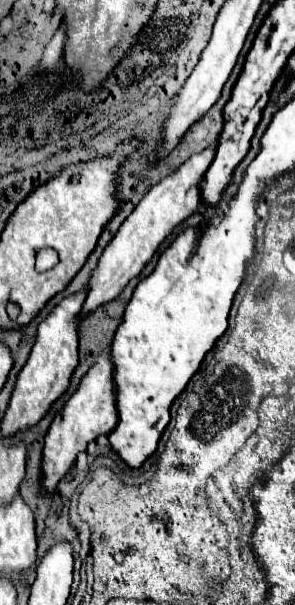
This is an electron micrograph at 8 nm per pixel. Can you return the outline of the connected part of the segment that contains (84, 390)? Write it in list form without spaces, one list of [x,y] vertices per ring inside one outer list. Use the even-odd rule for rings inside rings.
[[[102,353],[96,363],[88,369],[82,377],[74,395],[64,403],[64,409],[54,417],[44,445],[44,459],[42,459],[42,487],[54,489],[64,473],[76,461],[76,455],[86,449],[90,441],[94,441],[102,433],[110,433],[116,427],[118,411],[116,411],[116,389],[114,389],[114,363],[110,353]]]

